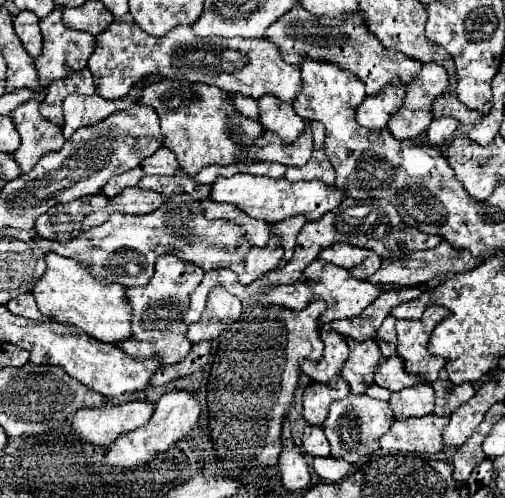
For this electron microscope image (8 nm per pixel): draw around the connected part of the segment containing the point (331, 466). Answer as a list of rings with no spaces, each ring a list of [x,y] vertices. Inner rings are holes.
[[[328,456],[328,458],[314,458],[312,470],[314,470],[322,480],[338,482],[338,480],[342,480],[344,476],[348,476],[350,464],[342,464],[340,460],[330,458],[330,456]]]

